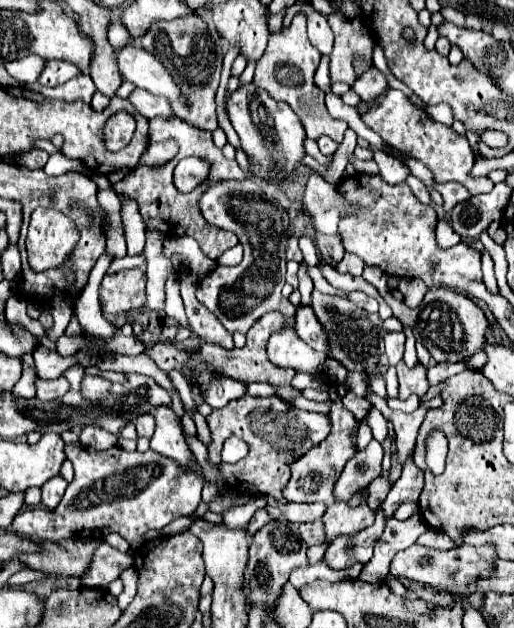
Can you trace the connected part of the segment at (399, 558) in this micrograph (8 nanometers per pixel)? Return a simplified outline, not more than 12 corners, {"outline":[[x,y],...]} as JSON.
{"outline":[[493,545],[431,549],[393,557],[391,575],[441,587],[481,611],[485,593],[469,593],[493,573]]}

